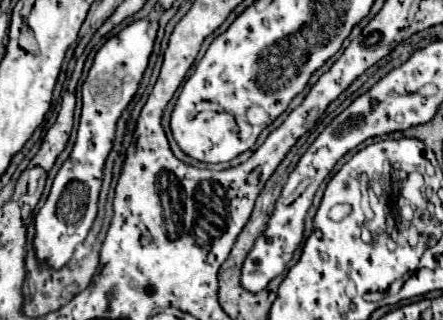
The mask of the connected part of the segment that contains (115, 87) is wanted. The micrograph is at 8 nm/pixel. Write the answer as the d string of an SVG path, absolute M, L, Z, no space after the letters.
M143 18L123 28L117 36L109 38L95 54L89 76L83 82L83 110L77 128L77 142L71 156L57 172L45 206L35 216L35 252L37 258L41 262L47 260L51 268L63 268L71 260L77 244L87 238L97 218L103 168L109 152L113 150L115 126L119 116L139 90L143 72L147 70L149 56L153 52L155 38L157 22Z

